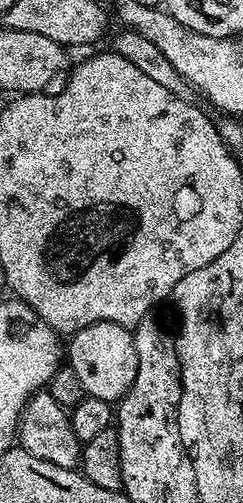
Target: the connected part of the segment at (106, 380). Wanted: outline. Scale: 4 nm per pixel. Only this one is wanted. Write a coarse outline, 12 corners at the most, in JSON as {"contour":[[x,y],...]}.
{"contour":[[127,325],[77,328],[66,361],[89,398],[119,402],[138,375]]}

